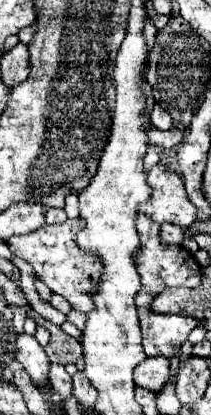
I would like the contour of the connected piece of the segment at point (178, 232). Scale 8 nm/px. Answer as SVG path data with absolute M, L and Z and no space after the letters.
M161 224L161 238L167 244L179 244L183 240L183 228L171 226L171 224Z

